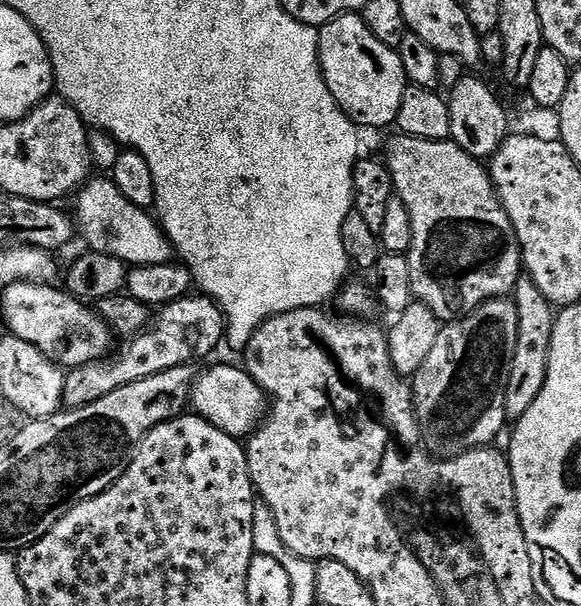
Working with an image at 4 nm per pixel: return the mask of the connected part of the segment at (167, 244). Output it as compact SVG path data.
M91 178L75 196L74 223L79 238L81 235L88 242L87 250L114 257L129 268L173 262L174 248L159 222L153 216L151 219L145 208L126 201L126 197L122 197L122 189L118 189L111 178L96 178Z

